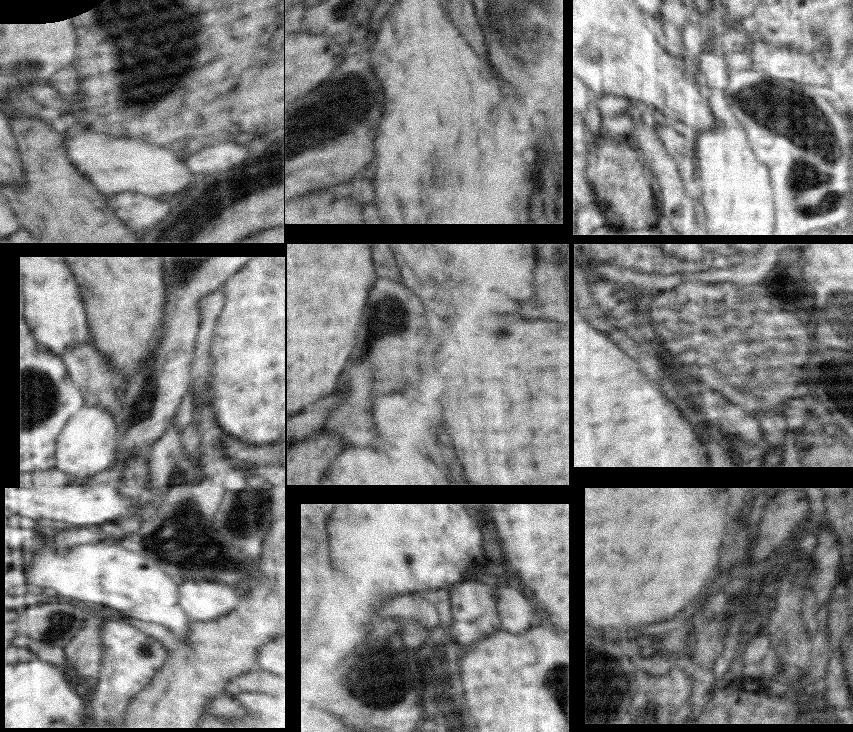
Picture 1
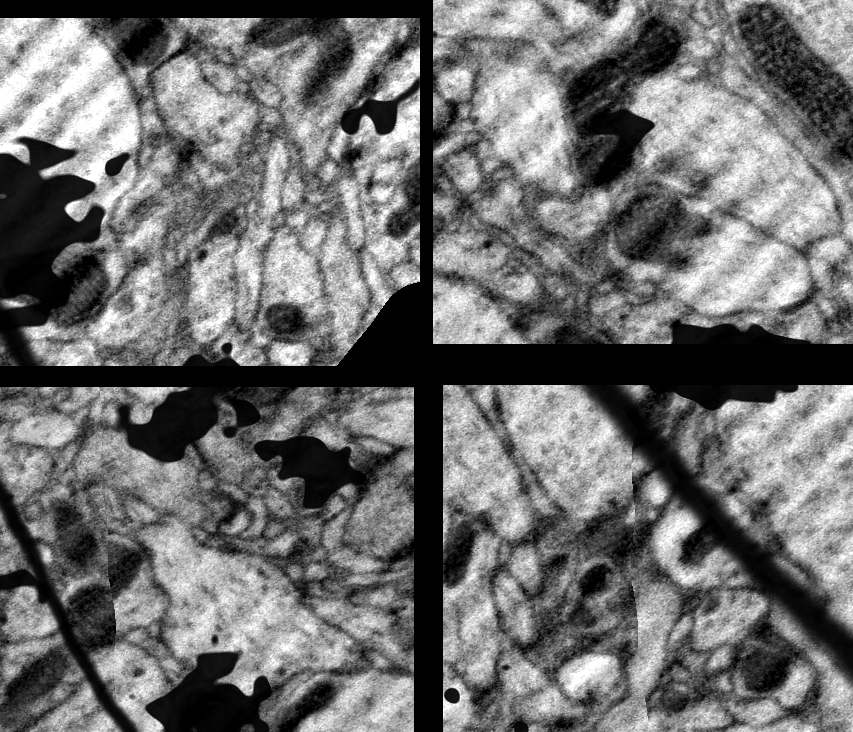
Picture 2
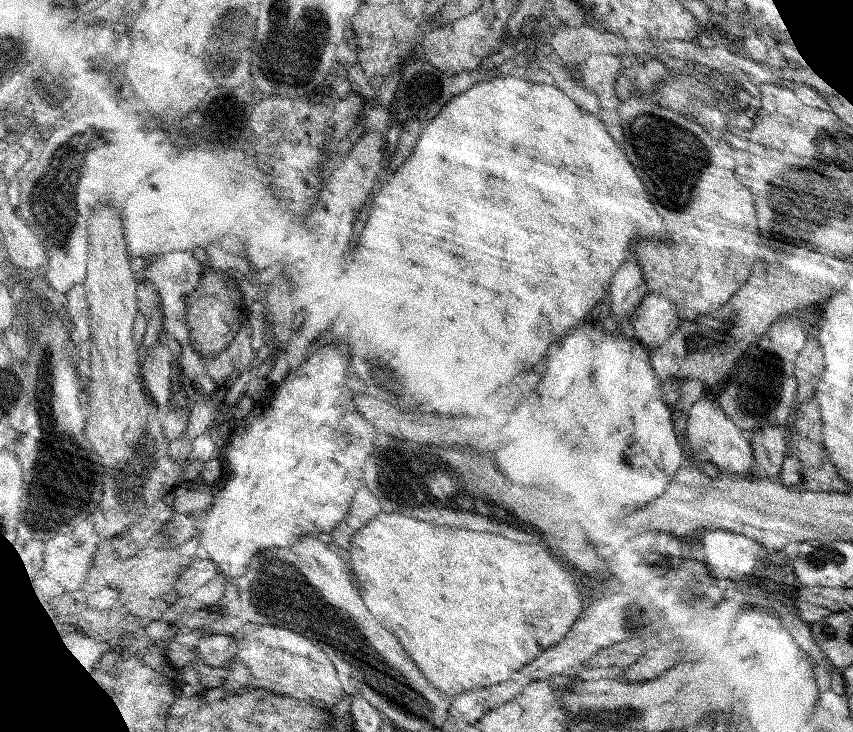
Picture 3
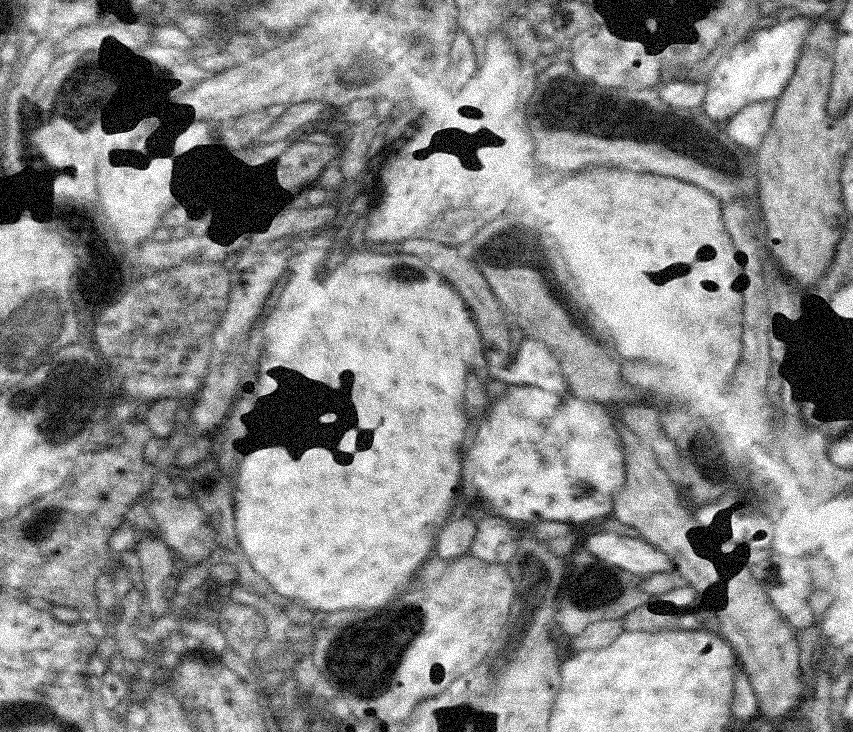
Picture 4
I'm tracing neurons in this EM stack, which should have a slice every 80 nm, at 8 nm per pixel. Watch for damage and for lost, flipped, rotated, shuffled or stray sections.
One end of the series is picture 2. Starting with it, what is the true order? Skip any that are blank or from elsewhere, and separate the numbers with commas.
2, 3, 4, 1

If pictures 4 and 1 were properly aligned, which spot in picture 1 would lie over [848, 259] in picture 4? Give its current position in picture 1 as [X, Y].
[87, 379]

